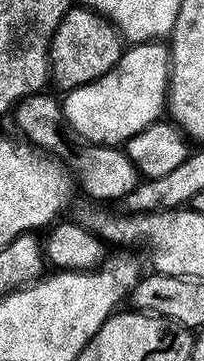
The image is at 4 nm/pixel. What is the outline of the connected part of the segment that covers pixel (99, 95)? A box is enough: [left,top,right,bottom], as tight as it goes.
[61,42,170,147]

